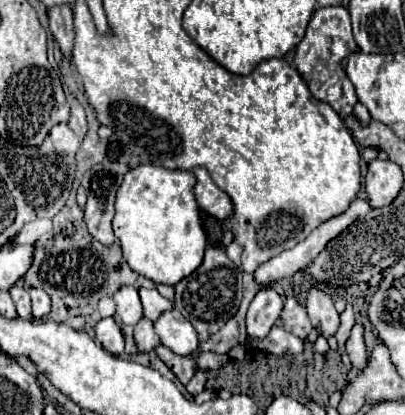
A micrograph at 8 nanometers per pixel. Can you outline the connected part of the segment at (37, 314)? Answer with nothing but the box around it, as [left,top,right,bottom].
[29,287,51,319]

